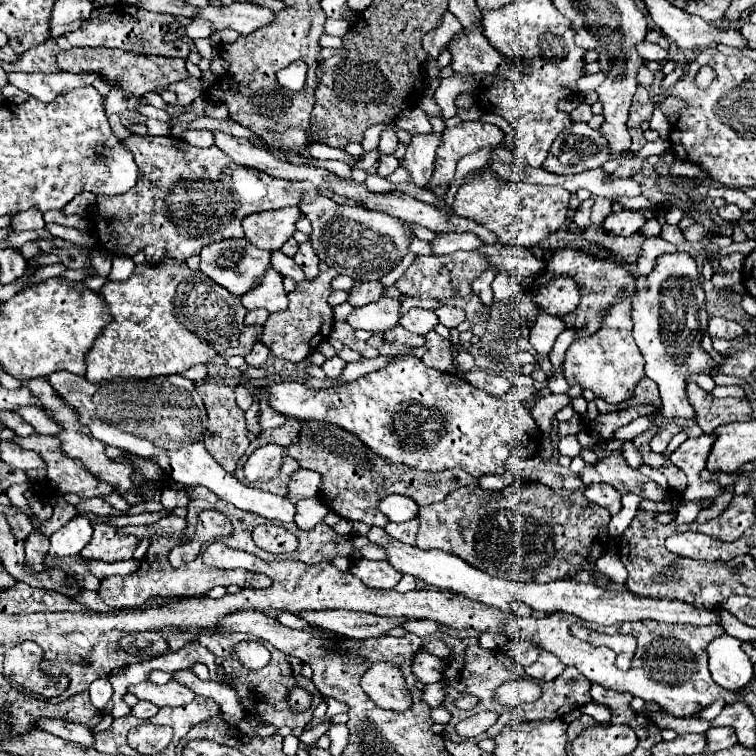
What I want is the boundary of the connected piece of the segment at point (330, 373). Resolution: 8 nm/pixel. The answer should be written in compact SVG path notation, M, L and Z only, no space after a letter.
M335 355L335 357L331 357L331 359L327 359L327 361L321 365L321 369L325 371L325 375L327 375L327 377L331 377L331 379L339 377L339 375L341 375L341 371L343 371L343 367L345 367L345 361L343 361L343 359L339 359L337 355Z

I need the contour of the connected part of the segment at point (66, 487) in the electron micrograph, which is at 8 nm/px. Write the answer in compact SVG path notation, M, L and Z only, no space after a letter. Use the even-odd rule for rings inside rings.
M33 433L29 437L15 437L13 441L41 455L41 459L49 465L49 481L59 493L75 493L81 499L91 499L105 497L115 491L115 485L109 485L107 481L85 471L77 459L67 457L61 451L61 441L57 437Z

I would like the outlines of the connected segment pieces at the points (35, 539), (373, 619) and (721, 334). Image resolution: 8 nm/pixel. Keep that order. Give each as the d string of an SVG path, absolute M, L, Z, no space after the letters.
M35 531L25 539L25 551L27 551L27 561L25 561L25 565L27 565L31 571L43 571L43 569L47 569L45 563L43 563L45 543L48 544L48 539L43 537L43 535L39 535L39 533L35 533Z
M301 611L295 615L305 619L309 625L317 625L321 629L325 627L327 631L333 631L345 637L355 637L355 639L369 639L369 637L385 635L395 625L407 621L407 619L365 615L365 613L355 613L355 611Z
M713 317L709 321L709 335L719 339L737 339L747 335L747 329L735 321L727 321L723 317Z

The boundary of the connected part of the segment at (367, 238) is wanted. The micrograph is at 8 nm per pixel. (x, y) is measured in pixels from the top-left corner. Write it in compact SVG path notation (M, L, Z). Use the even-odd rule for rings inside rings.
M293 181L293 187L301 187L307 191L303 199L307 203L301 203L299 207L313 225L313 249L317 257L329 267L333 267L337 273L349 275L355 281L379 281L383 275L395 269L401 263L401 259L409 253L409 243L415 237L415 233L401 219L365 207L341 207L331 199L317 195L311 183Z

